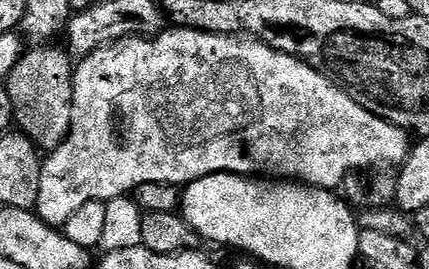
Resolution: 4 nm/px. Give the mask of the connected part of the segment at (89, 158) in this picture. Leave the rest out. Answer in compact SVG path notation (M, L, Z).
M167 28L154 38L123 38L120 42L111 42L99 50L88 54L75 66L73 80L73 124L65 141L56 150L43 158L41 168L41 192L37 192L37 204L34 211L45 224L62 228L77 212L77 208L90 202L108 203L113 198L130 195L146 182L164 182L183 188L188 182L196 182L205 176L214 174L242 174L244 176L262 176L267 180L290 180L304 186L318 186L321 190L334 191L342 187L350 174L367 172L372 168L402 167L413 147L408 131L387 122L381 116L361 108L335 82L315 70L300 58L283 54L267 46L258 38L236 36L233 34L206 34L200 30Z

